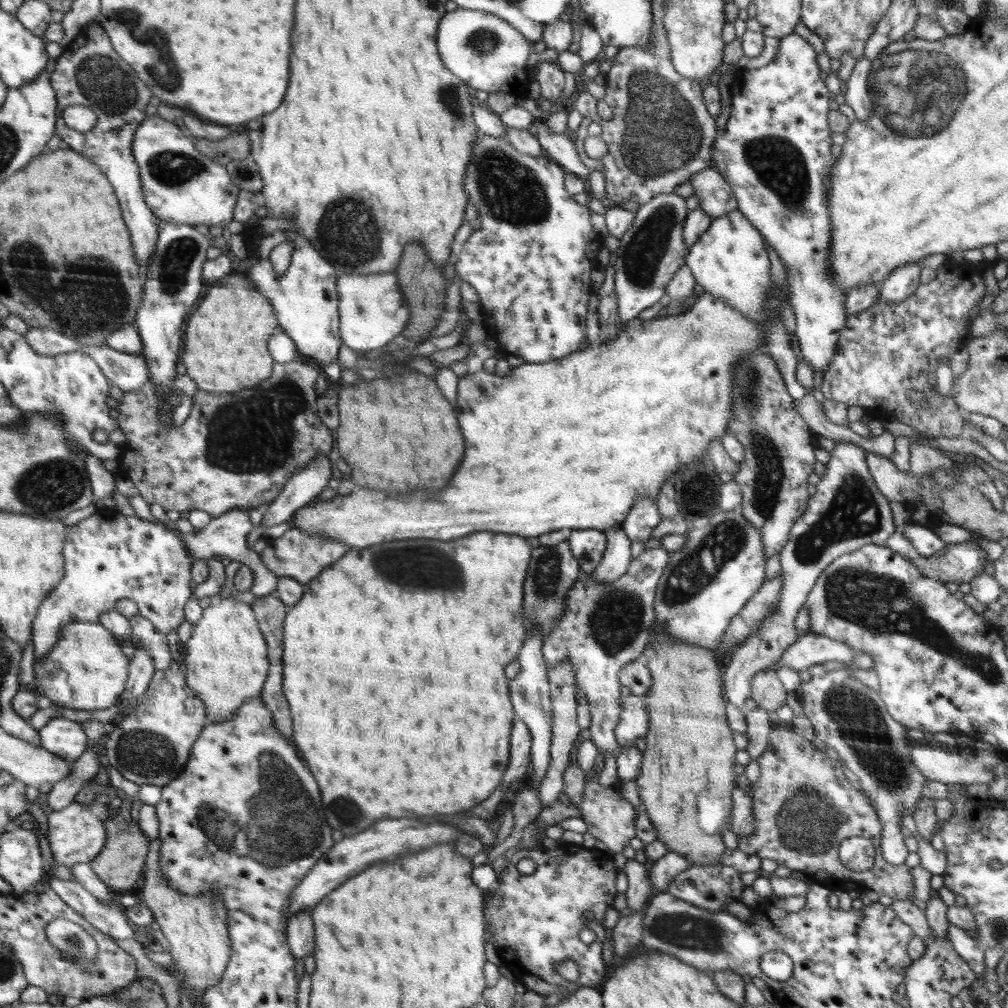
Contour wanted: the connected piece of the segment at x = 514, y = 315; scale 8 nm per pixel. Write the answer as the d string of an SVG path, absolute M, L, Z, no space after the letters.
M479 132L474 145L472 145L472 157L467 166L465 178L463 178L463 187L467 195L476 204L478 219L481 222L480 230L470 235L464 244L464 249L460 252L458 262L455 264L456 274L462 281L468 282L470 286L476 289L479 294L481 305L481 323L487 325L495 334L495 346L505 355L520 356L524 363L542 363L554 360L560 360L562 357L570 356L573 352L580 352L588 348L586 341L586 312L588 312L588 300L592 291L592 280L590 274L592 269L597 267L597 254L603 247L603 238L594 232L591 225L589 207L579 204L572 198L570 192L564 189L563 180L564 168L551 161L545 154L532 157L518 152L506 139L501 136L490 136Z

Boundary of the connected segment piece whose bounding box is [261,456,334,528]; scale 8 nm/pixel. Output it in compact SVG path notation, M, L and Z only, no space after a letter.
M315 456L309 466L294 475L281 494L262 509L265 528L291 520L293 514L314 498L329 493L328 480L334 469L328 456Z

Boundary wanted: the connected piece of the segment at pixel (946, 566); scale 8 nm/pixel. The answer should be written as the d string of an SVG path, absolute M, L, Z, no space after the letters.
M894 531L893 535L885 542L885 544L891 551L897 552L900 556L904 556L906 560L910 560L918 570L920 574L924 574L926 577L932 578L932 580L938 580L942 583L957 583L958 585L970 583L974 581L974 578L978 575L985 573L985 568L990 563L988 560L988 554L986 550L982 549L974 541L965 541L958 544L947 544L943 549L936 551L936 554L930 557L921 556L921 554L910 544L904 531Z

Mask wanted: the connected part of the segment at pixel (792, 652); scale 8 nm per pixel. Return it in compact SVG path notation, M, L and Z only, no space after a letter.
M810 633L808 636L798 637L796 642L782 653L774 664L771 664L771 669L776 671L781 666L787 666L800 672L826 661L852 663L857 654L846 644L832 641L824 635Z

